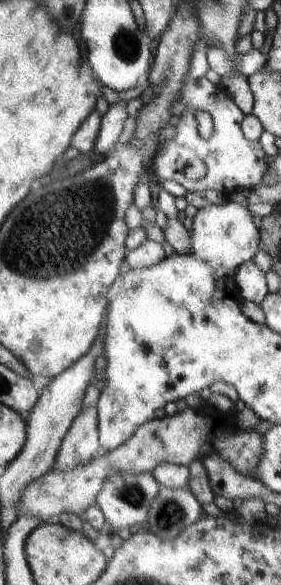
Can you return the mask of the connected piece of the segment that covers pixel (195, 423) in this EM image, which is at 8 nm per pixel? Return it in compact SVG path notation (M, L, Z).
M208 403L199 408L186 408L181 413L163 419L154 418L142 424L126 443L109 452L101 451L85 466L73 470L52 469L29 483L17 506L17 517L28 512L44 523L61 513L78 516L96 505L96 496L108 479L107 475L112 472L151 473L160 464L189 467L193 461L204 460L213 453L228 461L238 473L254 477L263 453L263 435L254 429L240 429L234 416L216 411Z

